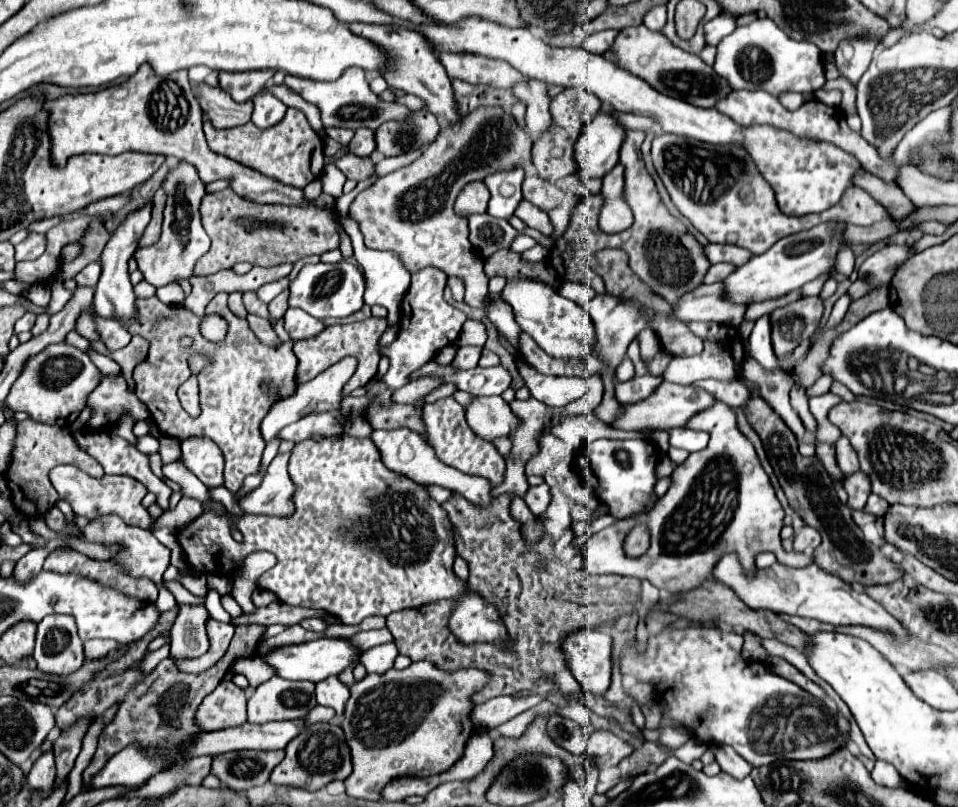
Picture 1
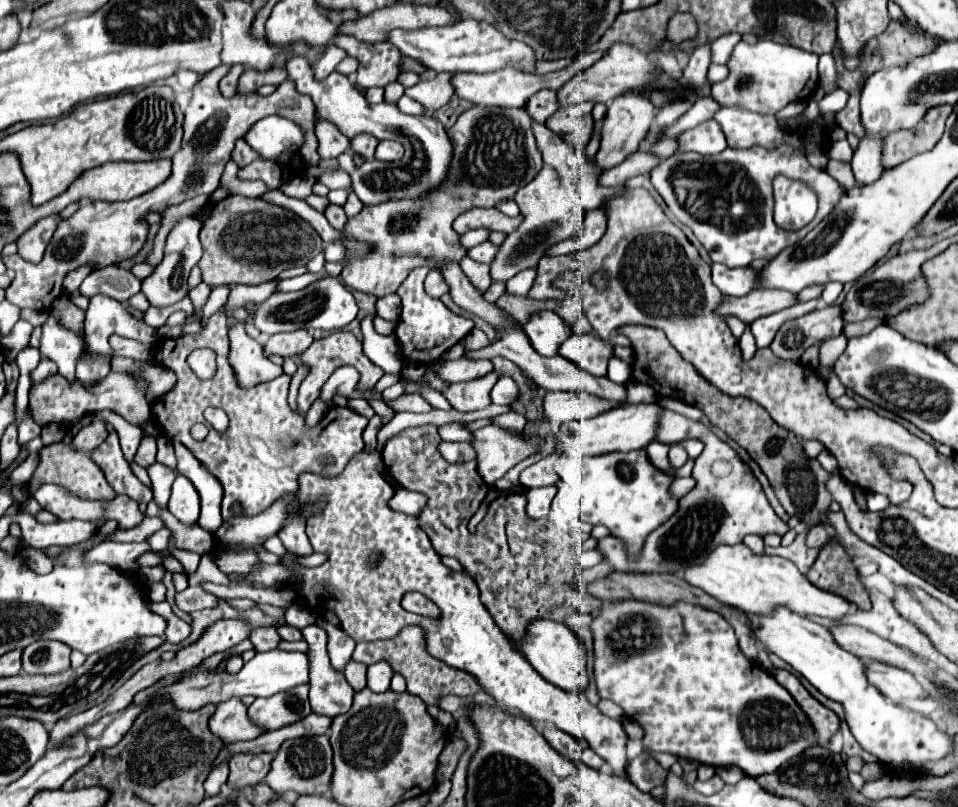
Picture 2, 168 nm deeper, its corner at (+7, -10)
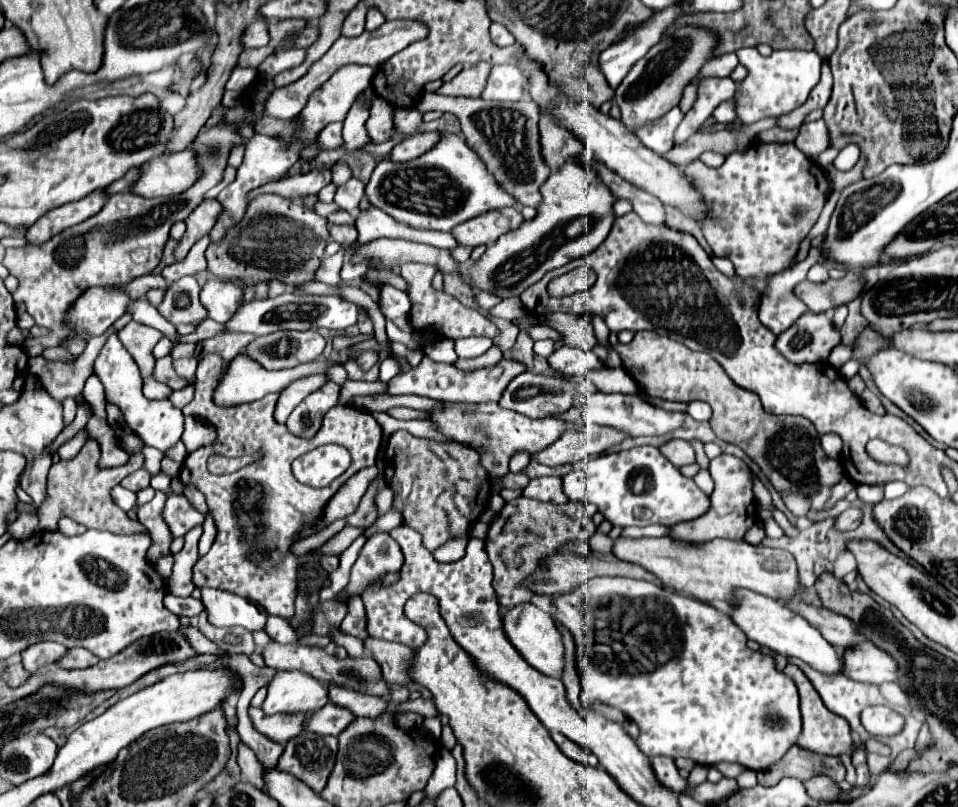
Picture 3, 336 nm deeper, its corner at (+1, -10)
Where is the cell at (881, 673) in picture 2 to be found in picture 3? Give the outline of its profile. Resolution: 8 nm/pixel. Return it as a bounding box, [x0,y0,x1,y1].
[844,641,898,683]

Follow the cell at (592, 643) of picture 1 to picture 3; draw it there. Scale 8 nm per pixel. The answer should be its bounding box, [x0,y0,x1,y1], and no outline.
[502,603,564,677]

